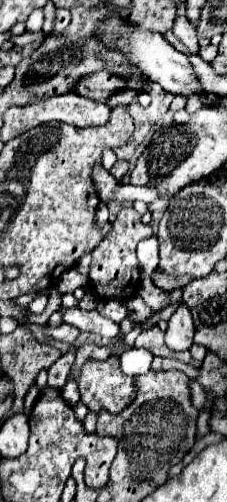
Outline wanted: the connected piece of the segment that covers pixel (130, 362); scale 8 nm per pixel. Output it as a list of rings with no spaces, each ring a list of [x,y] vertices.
[[[129,349],[121,355],[121,369],[123,373],[127,375],[141,375],[141,373],[147,373],[149,367],[151,367],[151,359],[153,359],[153,353],[147,351],[147,349]]]

